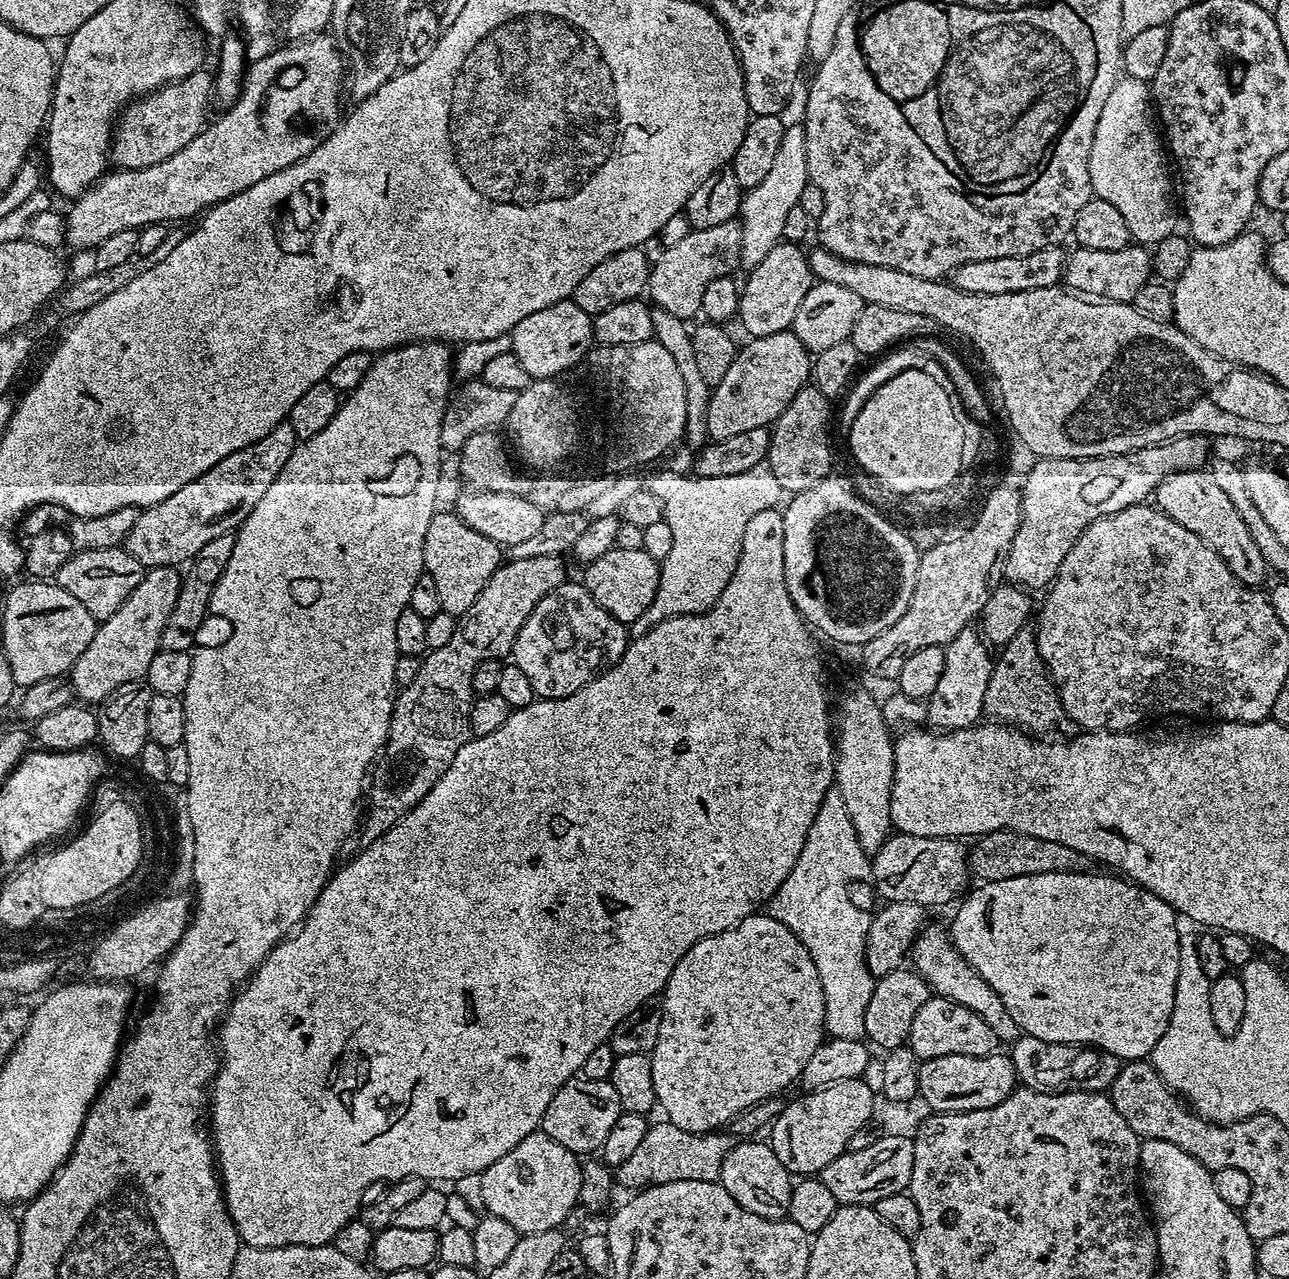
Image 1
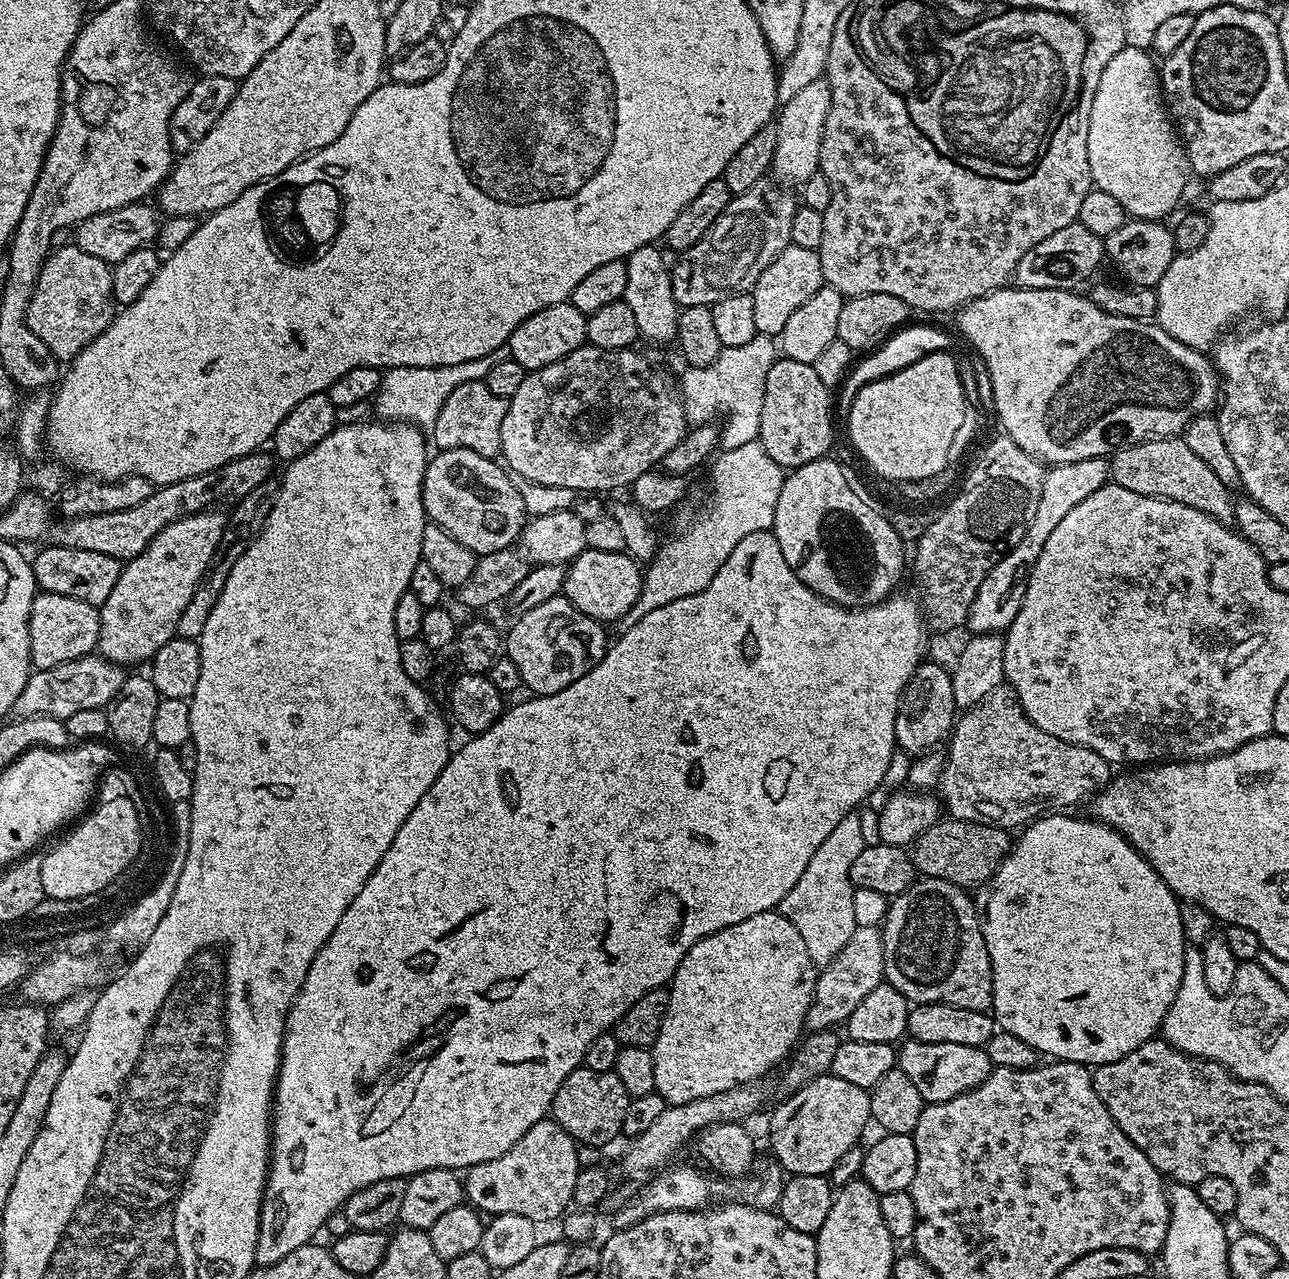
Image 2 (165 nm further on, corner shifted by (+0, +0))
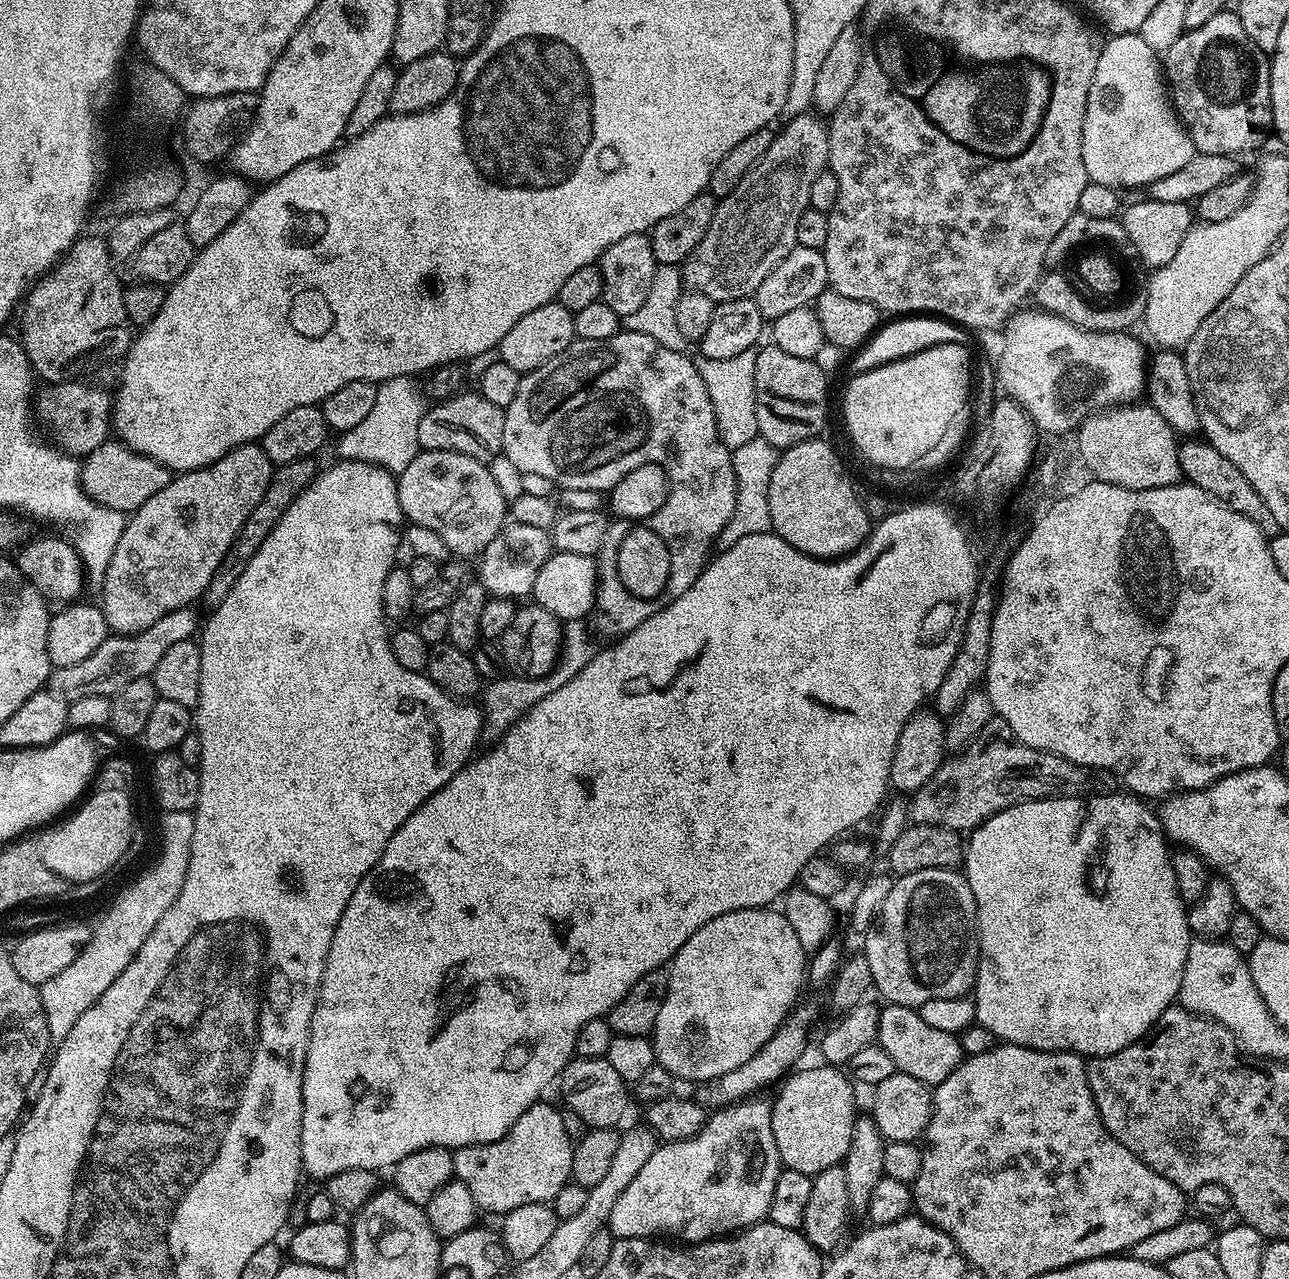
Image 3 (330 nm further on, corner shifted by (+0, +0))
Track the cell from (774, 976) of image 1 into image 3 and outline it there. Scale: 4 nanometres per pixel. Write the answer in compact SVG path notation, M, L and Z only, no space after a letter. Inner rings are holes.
M771 907L727 912L706 922L706 926L694 930L694 934L690 934L690 938L686 938L682 950L678 950L678 954L672 957L670 967L667 969L668 993L662 1002L662 1010L658 1010L658 1022L654 1022L650 1033L650 1039L656 1051L657 1064L662 1065L677 1081L707 1082L722 1074L730 1074L730 1070L739 1070L746 1062L750 1062L750 1058L754 1058L754 1054L758 1054L758 1050L762 1050L762 1046L766 1046L766 1042L770 1042L773 1034L792 1015L801 999L801 997L799 998L800 991L803 990L804 984L806 985L808 961L809 957L804 951L802 942L798 942L798 934L794 934L794 929L790 927L790 922L784 917L783 911L773 910Z

